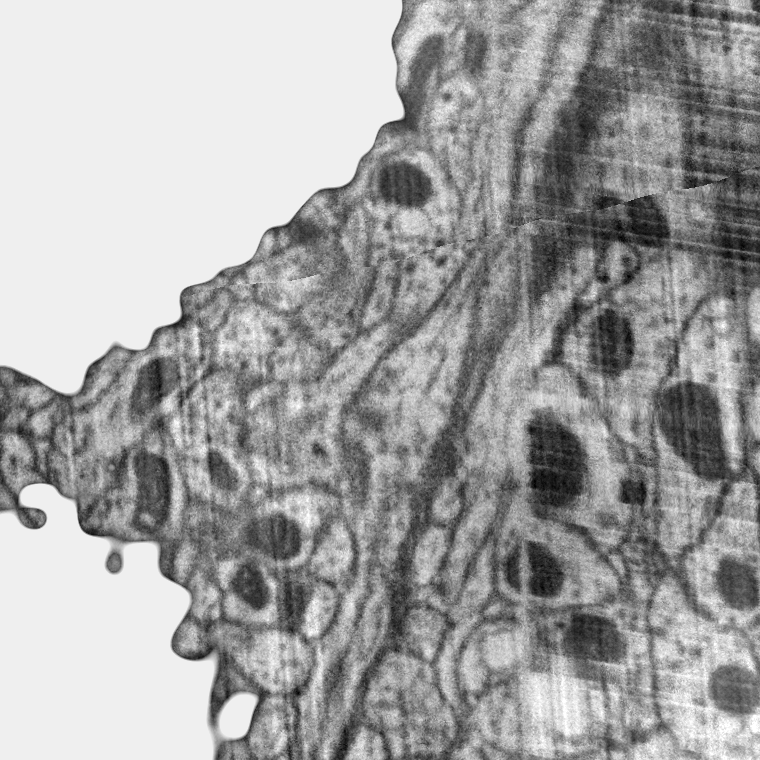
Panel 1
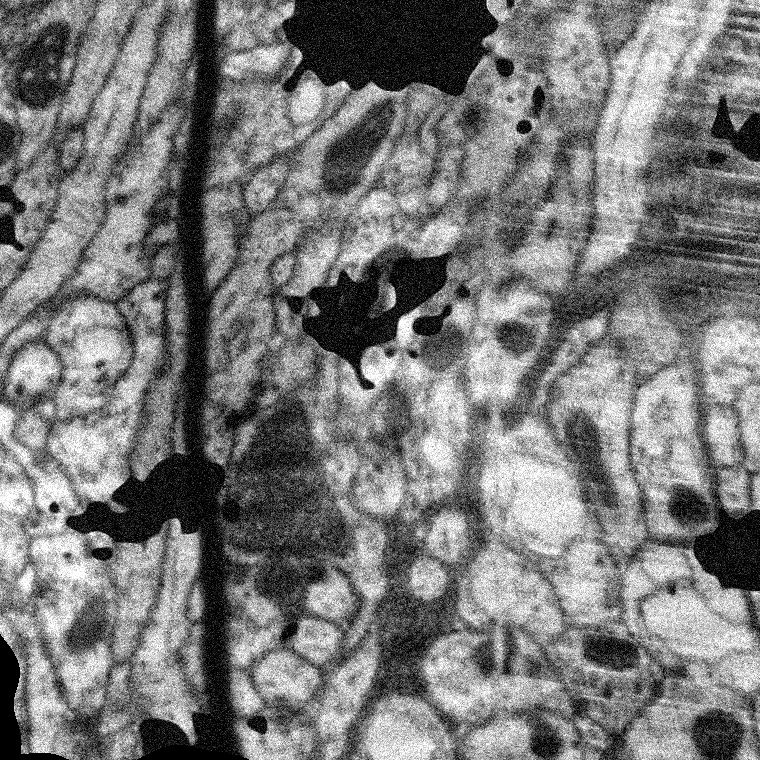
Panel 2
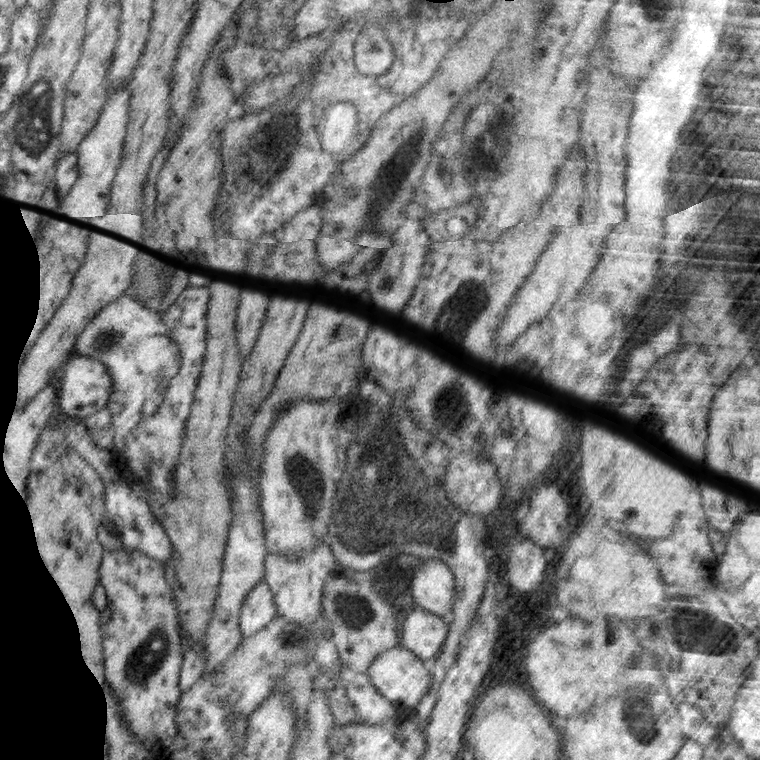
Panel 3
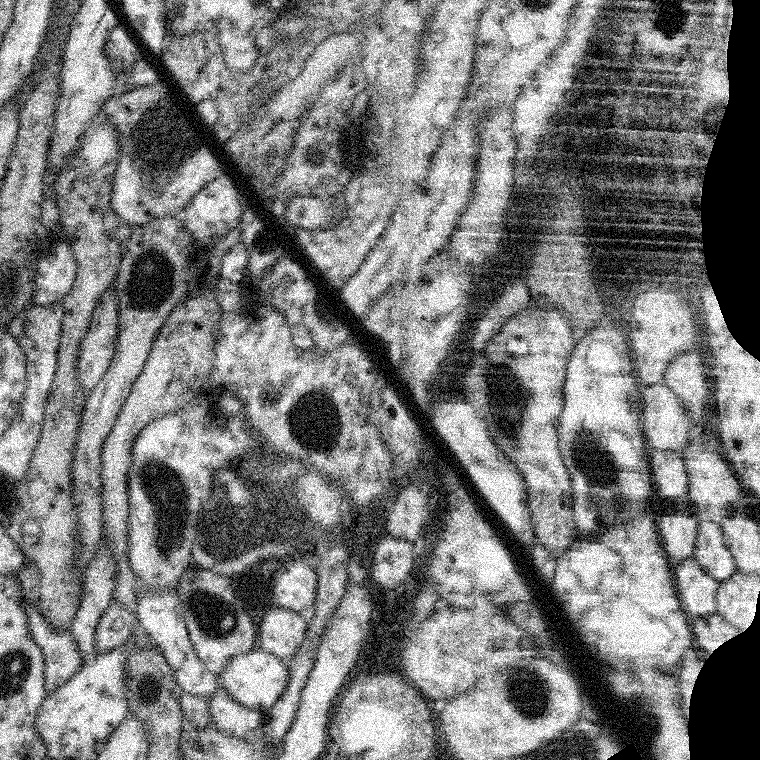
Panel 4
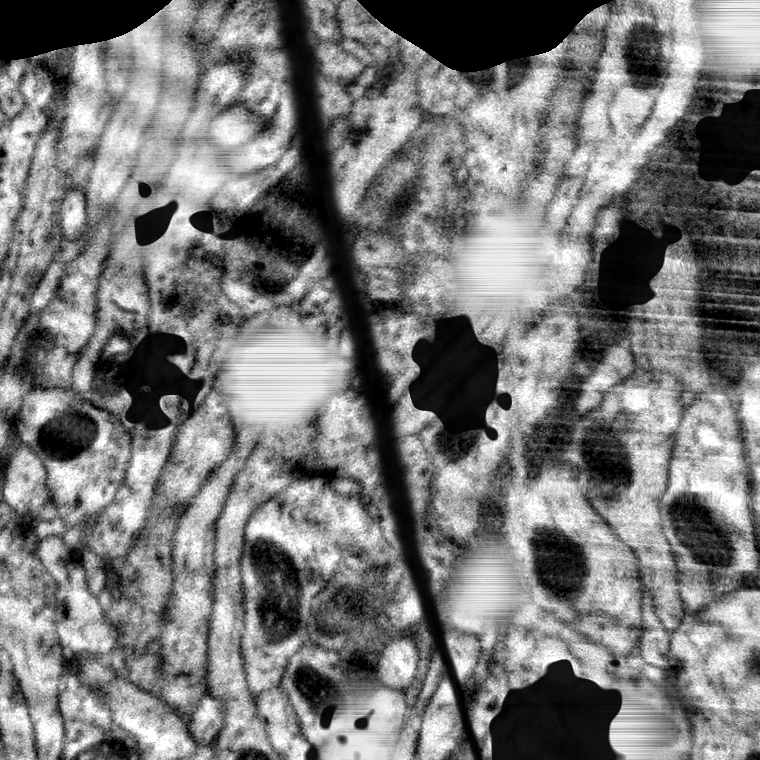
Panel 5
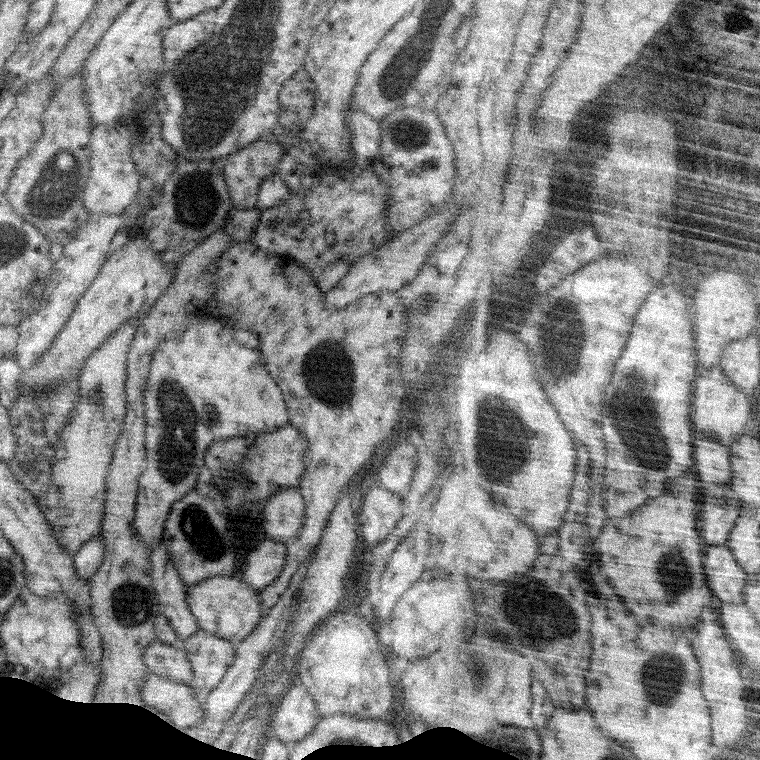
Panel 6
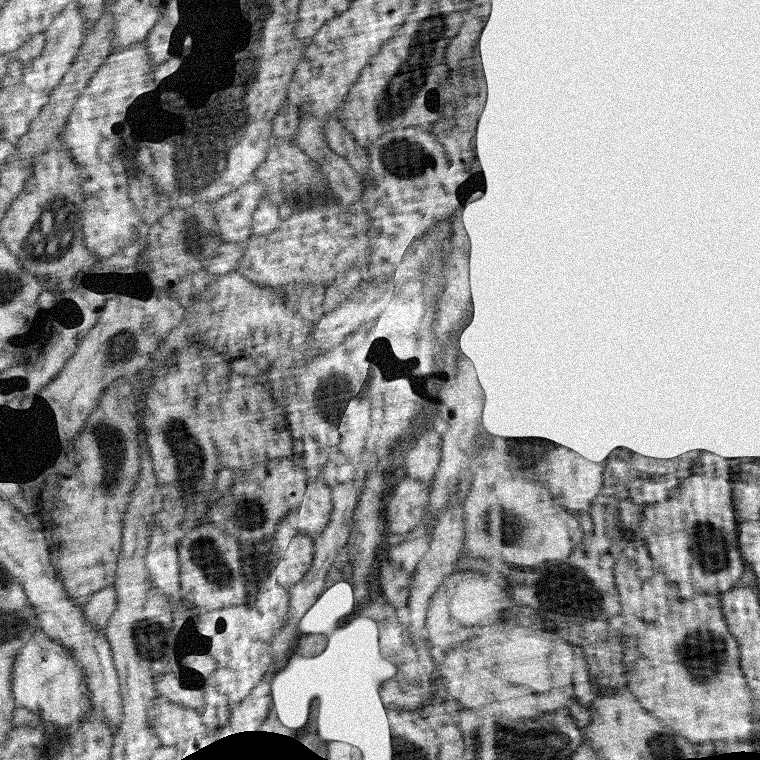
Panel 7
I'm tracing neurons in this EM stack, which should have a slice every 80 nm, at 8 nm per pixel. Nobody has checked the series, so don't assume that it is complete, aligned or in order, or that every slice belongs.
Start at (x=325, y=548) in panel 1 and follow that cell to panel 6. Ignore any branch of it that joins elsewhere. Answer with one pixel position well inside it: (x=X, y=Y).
(x=284, y=514)

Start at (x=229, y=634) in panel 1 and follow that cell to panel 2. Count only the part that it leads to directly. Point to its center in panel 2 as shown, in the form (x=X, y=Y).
(x=286, y=682)

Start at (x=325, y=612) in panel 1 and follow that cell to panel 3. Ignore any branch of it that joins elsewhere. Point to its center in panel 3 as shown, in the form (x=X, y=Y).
(x=425, y=635)

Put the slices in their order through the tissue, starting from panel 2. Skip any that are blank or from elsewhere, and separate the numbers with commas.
2, 3, 4, 5, 6, 7, 1

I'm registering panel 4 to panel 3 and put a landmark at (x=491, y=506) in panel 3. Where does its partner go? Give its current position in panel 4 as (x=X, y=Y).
(x=359, y=512)

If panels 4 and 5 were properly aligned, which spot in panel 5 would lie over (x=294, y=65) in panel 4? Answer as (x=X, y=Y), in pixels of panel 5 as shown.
(x=389, y=142)

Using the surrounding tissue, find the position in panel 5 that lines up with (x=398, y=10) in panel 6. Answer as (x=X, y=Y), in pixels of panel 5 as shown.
(x=382, y=153)

